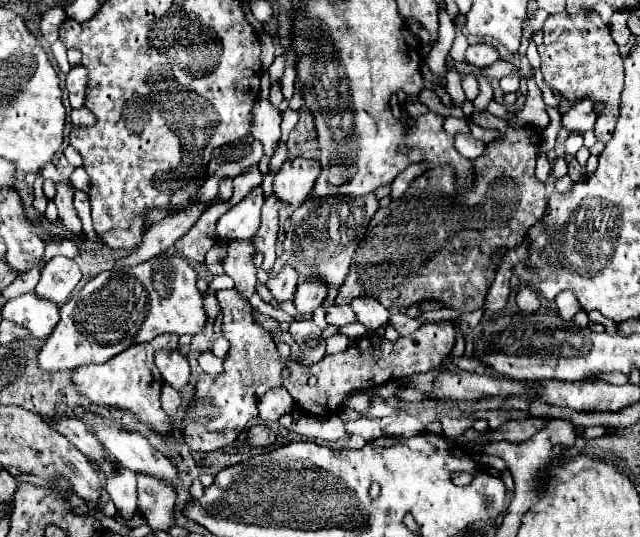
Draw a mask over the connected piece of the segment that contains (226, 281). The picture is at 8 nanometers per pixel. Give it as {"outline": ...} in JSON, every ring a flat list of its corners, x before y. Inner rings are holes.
{"outline":[[224,274,221,276,215,276,213,280,208,285,208,289,206,291,206,295,216,292,222,289,233,289,234,282,232,278,228,277,228,275]]}

